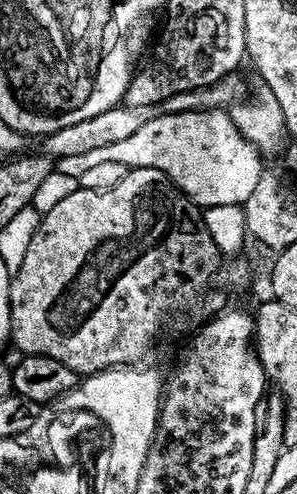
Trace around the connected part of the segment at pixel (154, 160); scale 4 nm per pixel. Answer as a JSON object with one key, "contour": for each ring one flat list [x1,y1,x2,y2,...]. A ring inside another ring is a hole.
{"contour":[[223,110,210,112,178,112,177,114,160,114,155,116,141,130,122,142,113,142,113,146,100,146,97,150,89,150,85,154,69,154,60,156,54,161,54,171,69,174,72,178,80,178,84,172,100,165,101,162,123,163,130,170,132,168,156,168,164,172,191,203,200,209,209,207,229,206,230,204,244,205,249,194,257,187,257,180,261,178,265,169,265,160,258,149,246,140,237,128,230,115]]}

